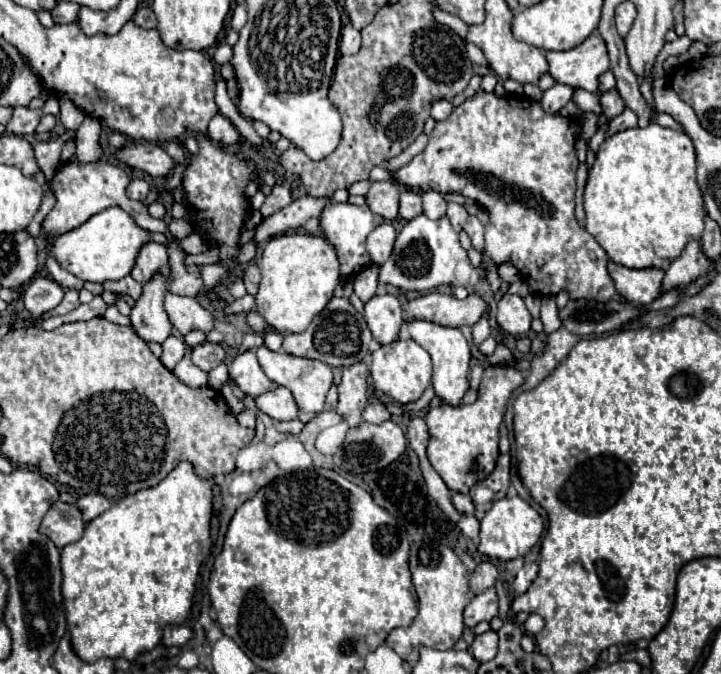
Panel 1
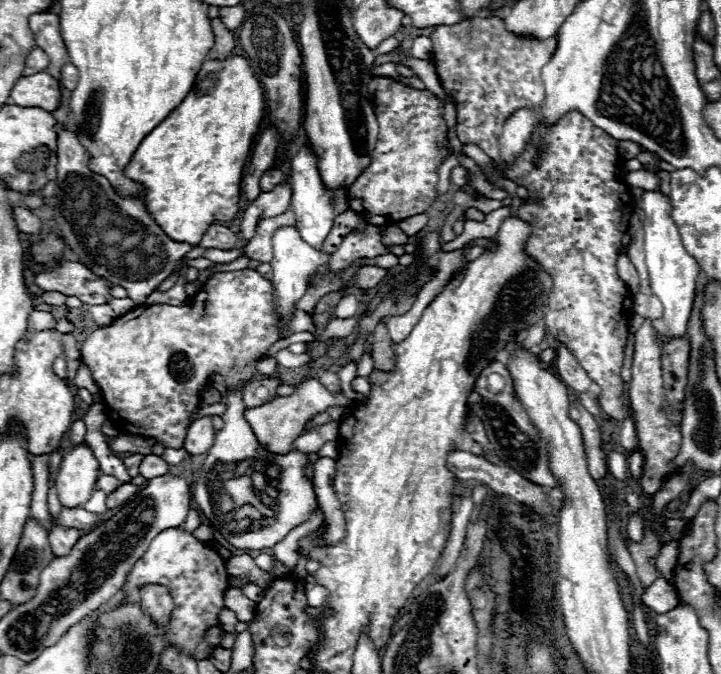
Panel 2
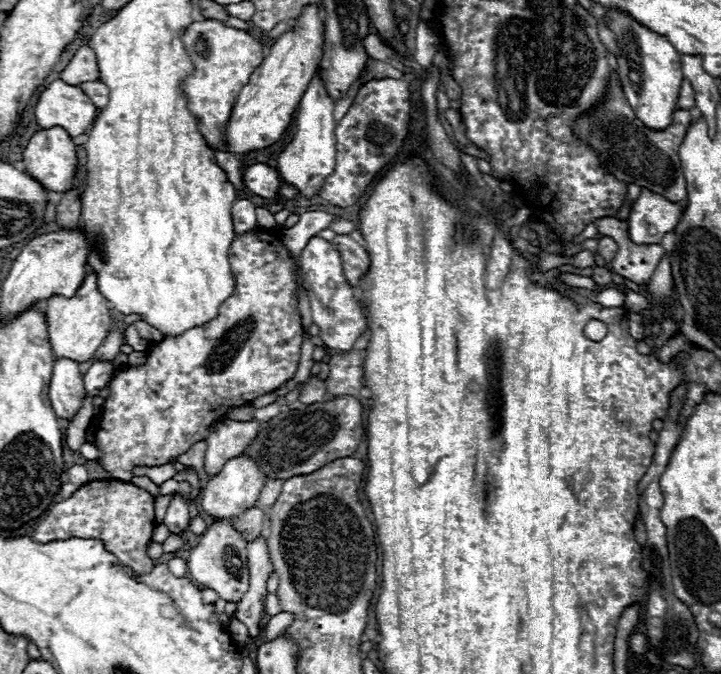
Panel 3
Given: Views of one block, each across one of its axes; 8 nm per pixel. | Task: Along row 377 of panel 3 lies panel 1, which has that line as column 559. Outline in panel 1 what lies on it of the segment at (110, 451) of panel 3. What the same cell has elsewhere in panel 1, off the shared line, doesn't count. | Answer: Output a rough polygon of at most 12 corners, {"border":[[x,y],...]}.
{"border":[[478,90],[392,182],[488,210],[536,296],[626,302],[574,218],[578,124]]}

